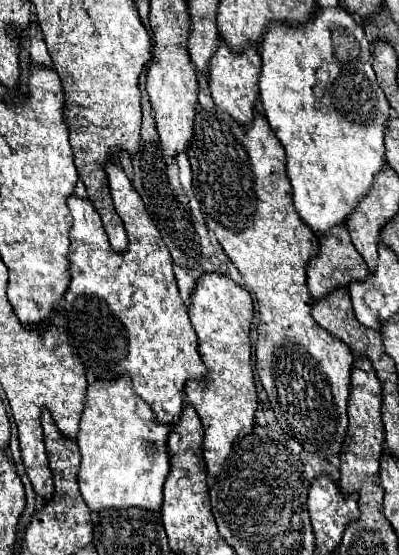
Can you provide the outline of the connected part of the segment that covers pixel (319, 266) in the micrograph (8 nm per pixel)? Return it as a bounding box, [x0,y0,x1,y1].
[308,225,368,301]

